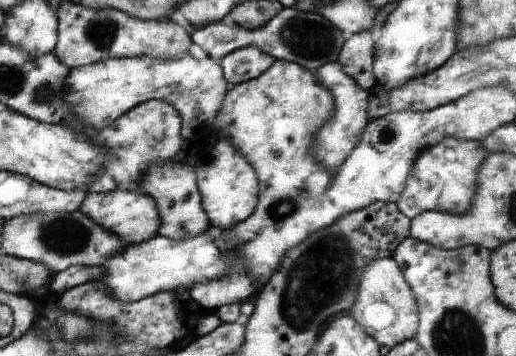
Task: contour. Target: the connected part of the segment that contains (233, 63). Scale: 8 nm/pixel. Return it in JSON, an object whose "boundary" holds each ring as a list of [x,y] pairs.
{"boundary":[[[246,46],[222,58],[221,67],[230,86],[233,86],[264,74],[274,61],[272,56],[262,53],[260,48]]]}

